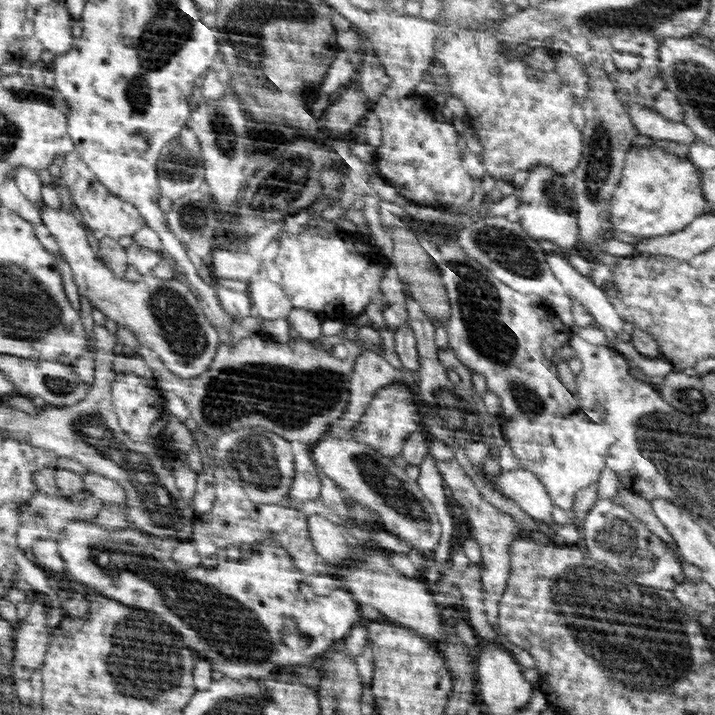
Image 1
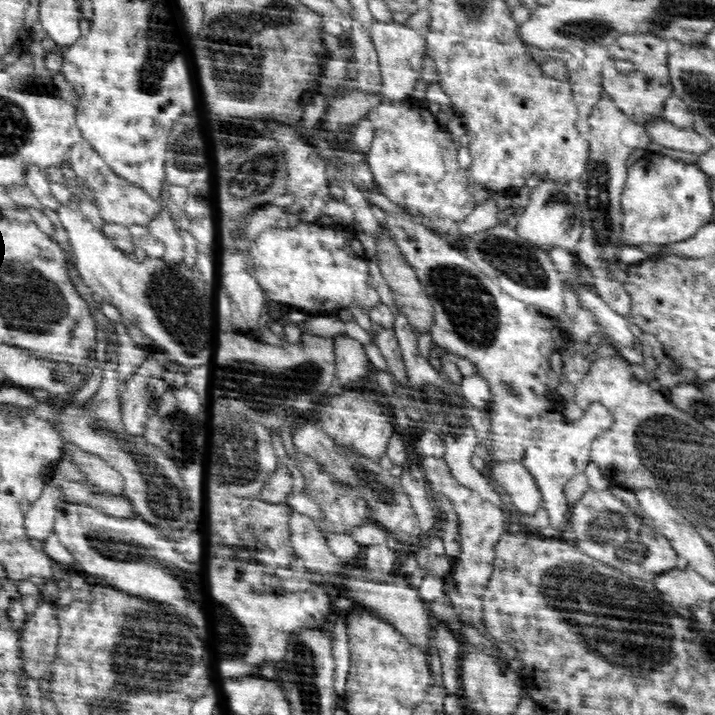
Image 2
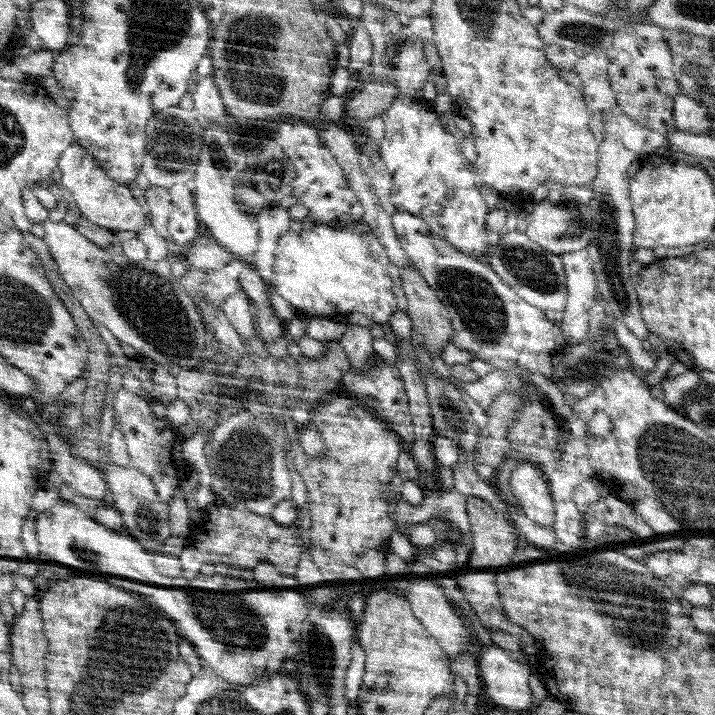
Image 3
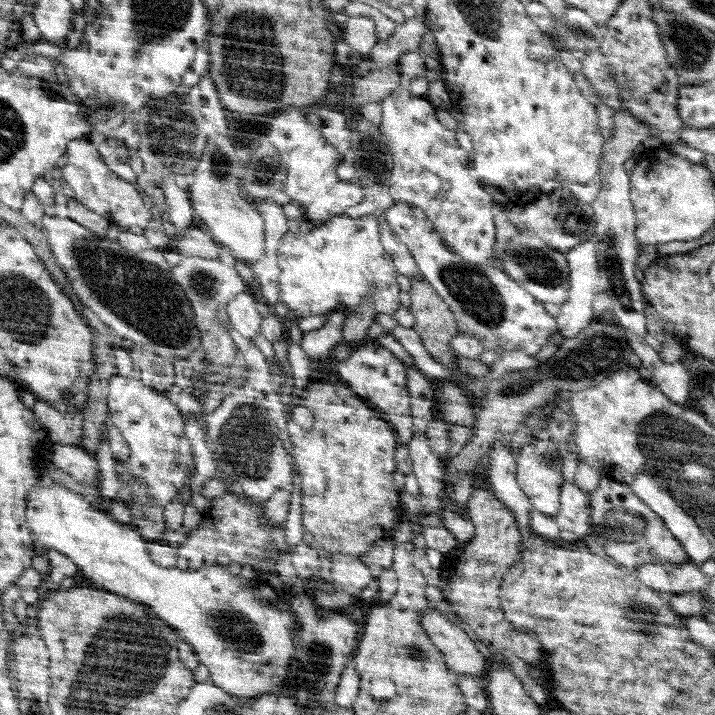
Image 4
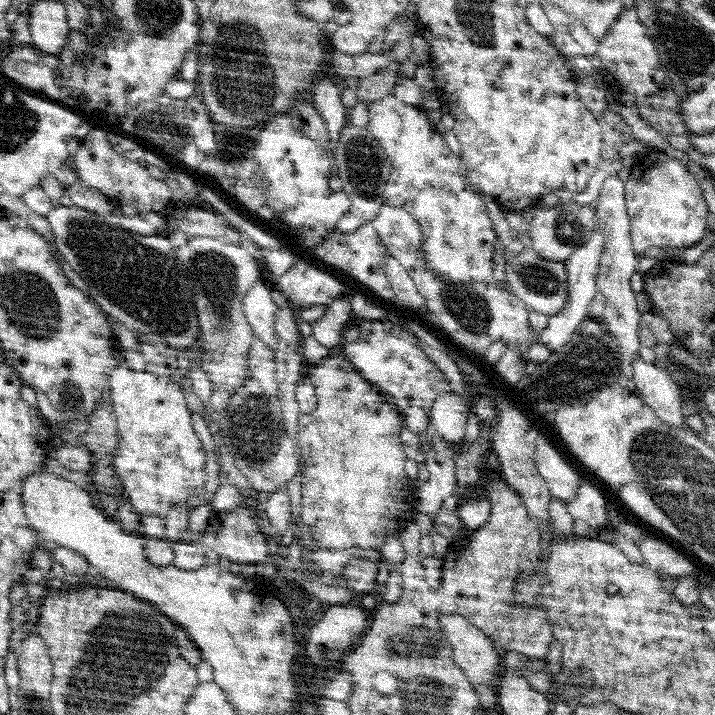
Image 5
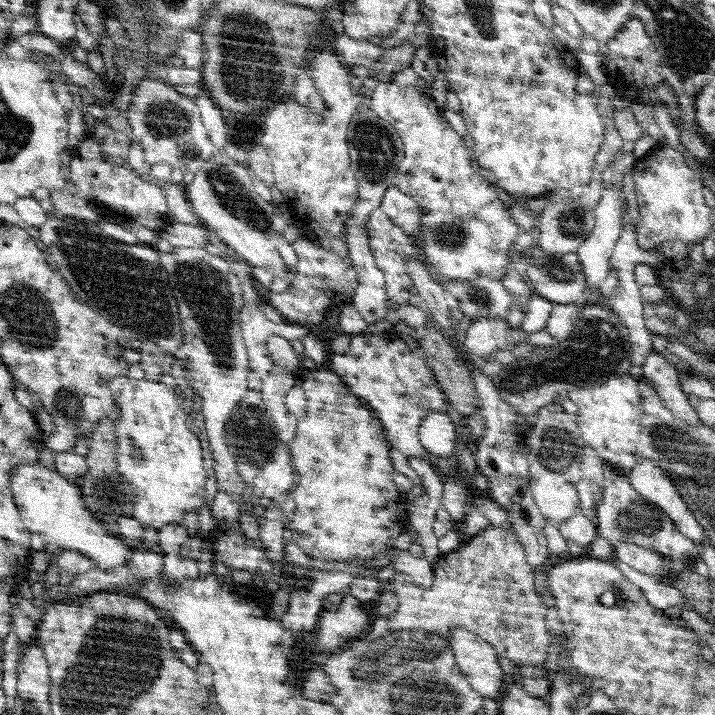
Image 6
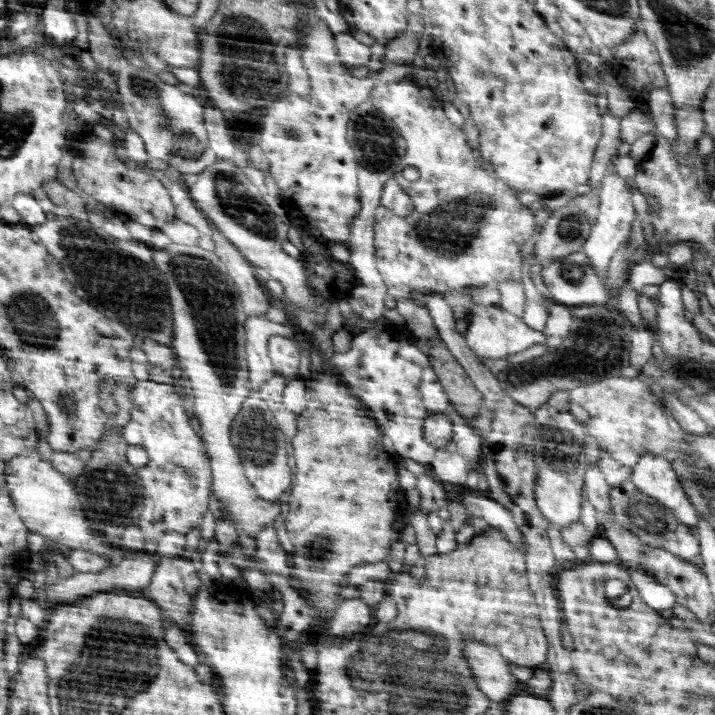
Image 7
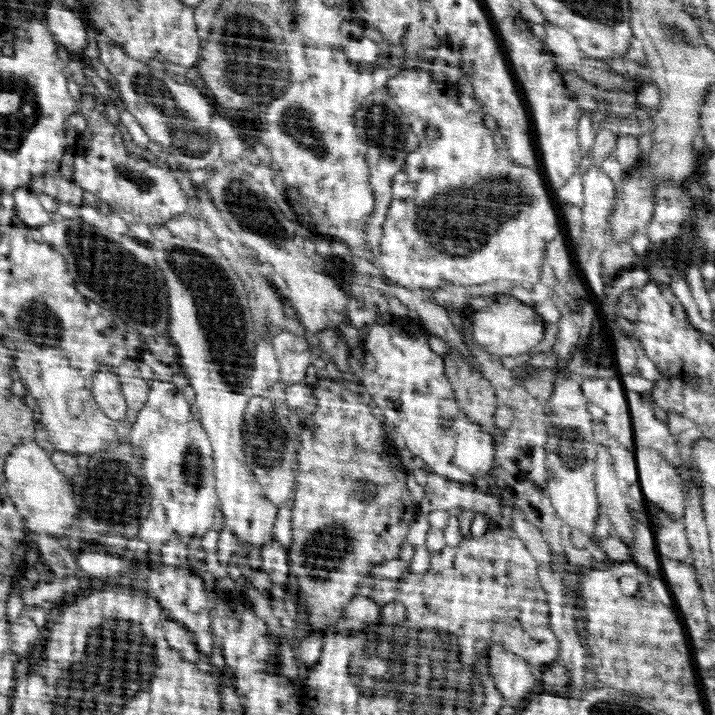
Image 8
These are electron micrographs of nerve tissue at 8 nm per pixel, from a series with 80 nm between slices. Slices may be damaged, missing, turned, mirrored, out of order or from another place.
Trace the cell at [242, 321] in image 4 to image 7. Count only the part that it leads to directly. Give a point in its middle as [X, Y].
[259, 330]

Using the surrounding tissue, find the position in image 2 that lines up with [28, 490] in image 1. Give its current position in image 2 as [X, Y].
[30, 481]

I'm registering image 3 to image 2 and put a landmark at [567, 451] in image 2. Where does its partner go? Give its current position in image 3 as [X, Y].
[572, 461]

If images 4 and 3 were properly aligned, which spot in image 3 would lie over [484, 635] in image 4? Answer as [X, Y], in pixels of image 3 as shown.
[484, 621]

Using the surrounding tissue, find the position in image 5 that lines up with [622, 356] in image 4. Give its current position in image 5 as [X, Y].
[613, 369]

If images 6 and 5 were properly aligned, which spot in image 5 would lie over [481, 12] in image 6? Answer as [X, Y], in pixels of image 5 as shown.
[476, 19]

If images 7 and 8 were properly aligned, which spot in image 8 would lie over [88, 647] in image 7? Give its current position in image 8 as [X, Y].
[90, 646]

